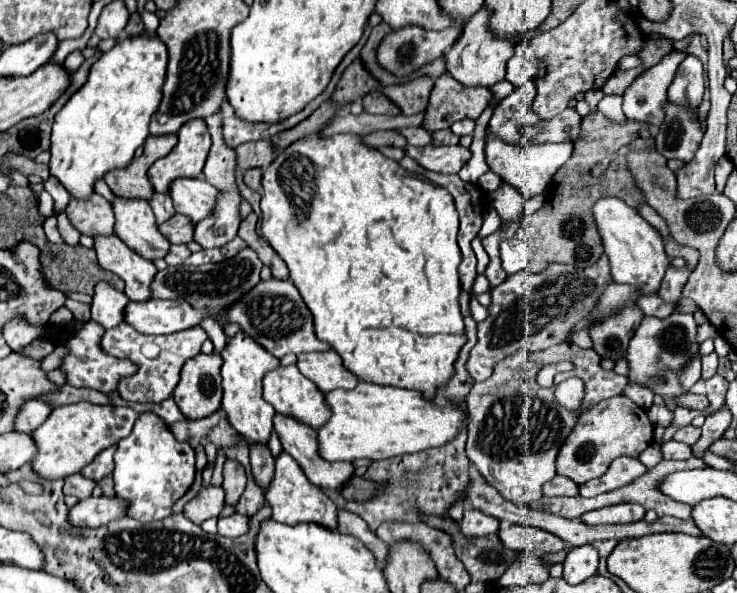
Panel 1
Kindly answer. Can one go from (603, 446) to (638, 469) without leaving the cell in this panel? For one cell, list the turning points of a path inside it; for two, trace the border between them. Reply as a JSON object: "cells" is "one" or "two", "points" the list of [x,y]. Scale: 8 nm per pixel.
{"cells":"two","points":[[579,486],[604,475],[610,468],[610,465],[621,456],[638,458]]}

